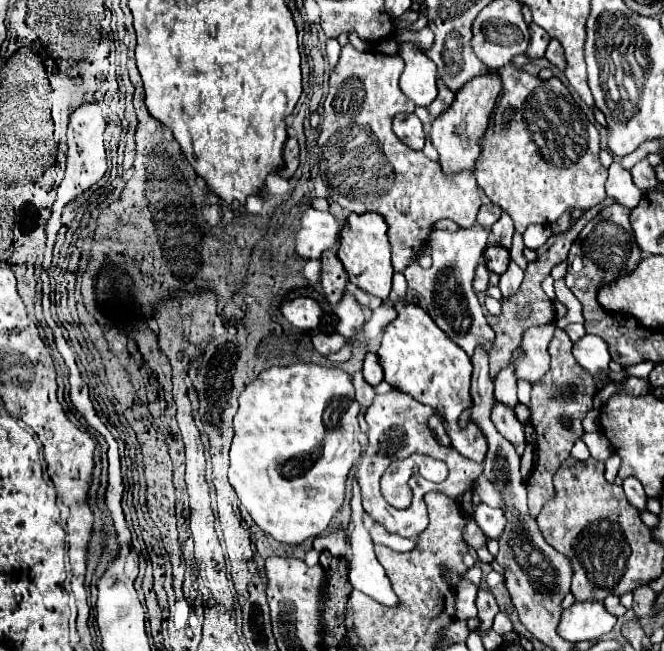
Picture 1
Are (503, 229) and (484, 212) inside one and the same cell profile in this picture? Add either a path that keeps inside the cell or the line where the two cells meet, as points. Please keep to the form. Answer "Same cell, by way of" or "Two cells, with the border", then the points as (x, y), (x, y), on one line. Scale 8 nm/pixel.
Two cells, with the border (490, 230), (490, 228), (493, 226), (493, 223), (496, 223), (499, 220), (499, 217), (501, 217), (501, 213), (504, 210)

